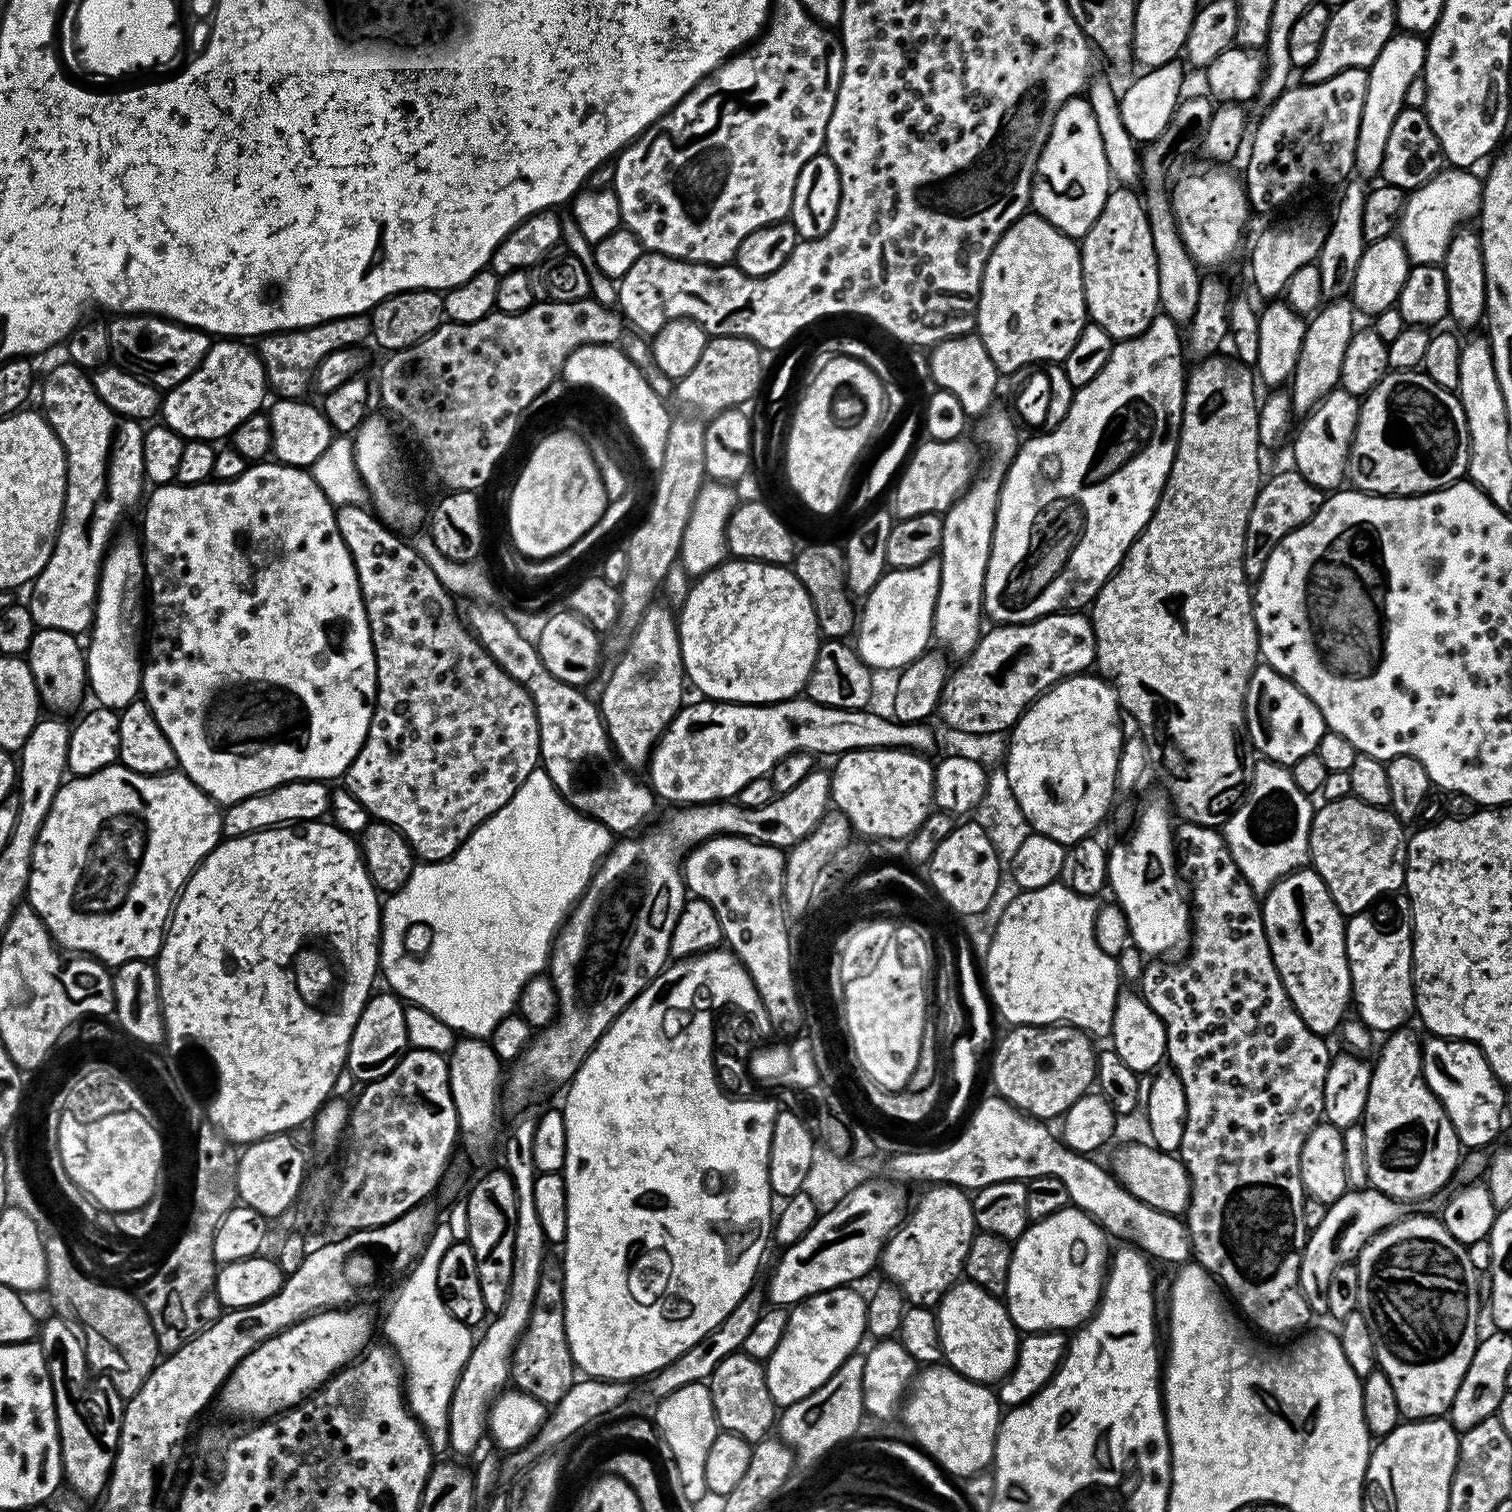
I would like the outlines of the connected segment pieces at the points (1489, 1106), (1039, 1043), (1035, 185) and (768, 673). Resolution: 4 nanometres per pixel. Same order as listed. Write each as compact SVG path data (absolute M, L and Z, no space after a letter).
M1432 1036L1429 1044L1422 1048L1424 1059L1424 1075L1440 1099L1441 1106L1446 1110L1450 1122L1456 1128L1456 1133L1461 1145L1468 1148L1484 1148L1500 1132L1500 1115L1504 1112L1505 1085L1496 1079L1496 1075L1490 1070L1486 1058L1480 1053L1480 1049L1466 1040L1445 1040L1442 1036Z
M1066 1024L1055 1026L1012 1026L1008 1033L1000 1040L996 1053L992 1056L990 1069L996 1074L995 1080L990 1084L1004 1099L1015 1104L1022 1112L1029 1116L1052 1122L1052 1119L1063 1117L1078 1098L1082 1098L1089 1091L1088 1087L1096 1084L1096 1060L1098 1048L1095 1048L1093 1037L1084 1029Z
M1087 99L1068 100L1056 111L1048 141L1036 164L1036 179L1032 181L1031 211L1043 220L1049 220L1059 232L1064 232L1073 238L1082 238L1103 210L1109 193L1110 173L1106 154L1102 150L1102 134L1098 134L1098 122L1094 118L1094 110L1088 105Z
M729 559L719 568L705 572L695 581L696 585L688 592L684 600L684 609L678 612L678 627L680 629L680 649L684 663L684 675L687 683L692 684L704 698L711 698L717 702L730 704L777 704L779 700L791 700L799 697L805 691L809 678L812 676L812 667L816 665L816 656L820 653L822 633L820 623L816 620L816 610L812 605L810 594L802 586L791 567L778 564L764 564L761 560Z

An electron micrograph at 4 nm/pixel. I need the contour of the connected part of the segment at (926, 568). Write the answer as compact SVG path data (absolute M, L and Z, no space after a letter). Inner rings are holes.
M930 559L917 568L893 568L885 571L863 601L864 617L861 620L859 617L854 641L860 661L873 670L881 668L884 672L895 673L921 659L932 640L932 619L939 590L939 559Z

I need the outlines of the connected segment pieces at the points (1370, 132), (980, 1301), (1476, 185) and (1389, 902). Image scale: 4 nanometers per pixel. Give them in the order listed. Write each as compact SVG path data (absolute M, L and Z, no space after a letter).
M1401 31L1388 39L1386 46L1382 46L1382 54L1378 54L1371 68L1367 69L1366 102L1362 106L1360 129L1354 145L1355 167L1359 171L1361 168L1364 174L1374 174L1374 166L1378 166L1378 160L1384 160L1386 138L1390 138L1390 126L1394 126L1394 118L1398 118L1400 111L1406 107L1404 99L1410 82L1422 76L1427 53L1428 46L1423 35Z
M957 1282L939 1297L940 1309L935 1309L936 1327L939 1333L942 1356L949 1360L951 1367L961 1376L977 1382L987 1381L987 1376L1003 1377L1012 1371L1016 1365L1016 1354L1020 1350L1018 1329L1008 1312L1005 1301L996 1296L991 1296L985 1285L975 1282Z
M1444 170L1430 182L1415 189L1405 199L1404 216L1400 220L1398 238L1408 251L1408 259L1413 265L1440 264L1452 237L1456 235L1463 220L1468 220L1480 211L1482 184L1472 177L1468 170Z
M1389 894L1376 901L1363 912L1347 917L1342 942L1346 946L1344 954L1348 969L1352 974L1352 1000L1354 1012L1359 1020L1373 1033L1391 1034L1403 1029L1408 1019L1413 1019L1416 1007L1416 990L1412 983L1412 904L1407 895Z

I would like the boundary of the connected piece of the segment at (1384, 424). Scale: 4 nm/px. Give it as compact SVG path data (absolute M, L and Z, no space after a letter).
M1390 370L1375 384L1371 392L1363 397L1364 405L1360 408L1360 420L1354 424L1354 439L1350 444L1350 459L1346 468L1352 472L1351 487L1357 492L1371 492L1373 496L1419 496L1422 492L1435 492L1436 489L1463 481L1468 467L1470 444L1468 441L1468 425L1464 423L1464 408L1460 405L1459 395L1453 389L1438 386L1428 373L1423 370Z

